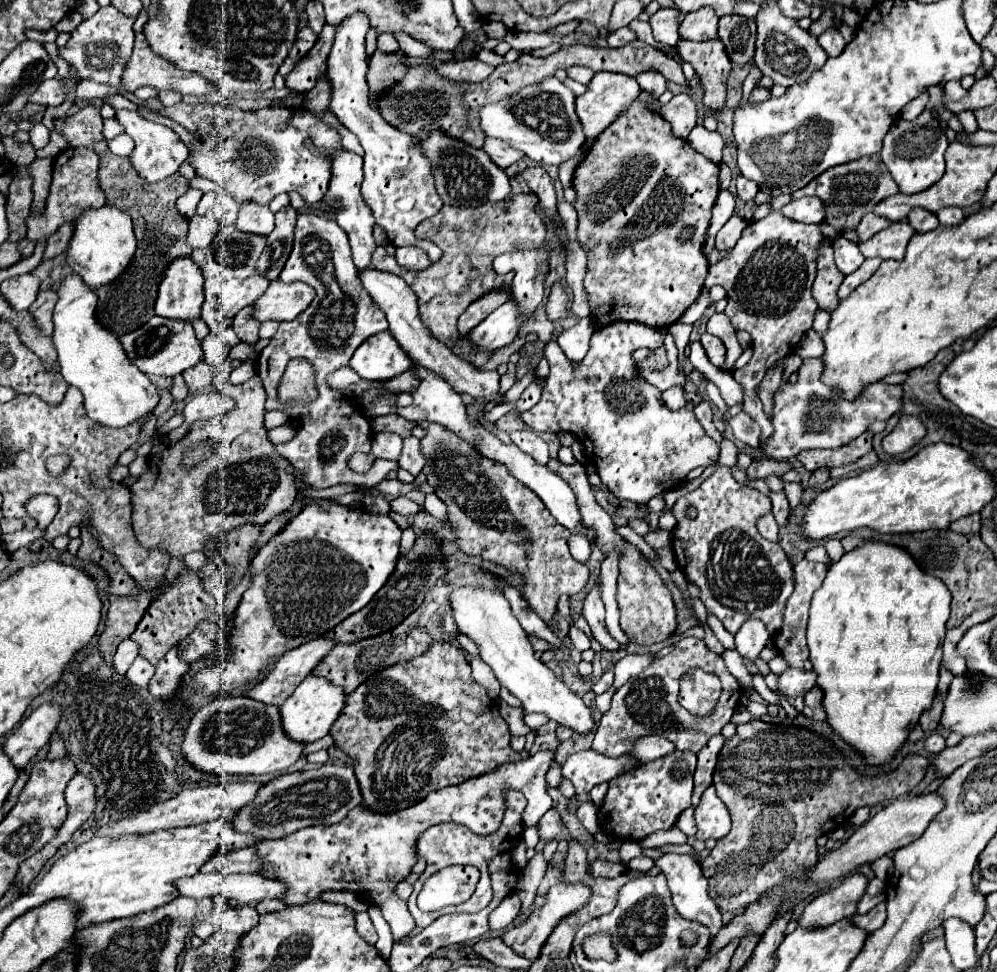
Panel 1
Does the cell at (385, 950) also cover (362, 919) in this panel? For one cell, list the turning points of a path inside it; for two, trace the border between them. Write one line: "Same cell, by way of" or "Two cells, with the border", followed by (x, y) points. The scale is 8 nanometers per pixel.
Two cells, with the border (368, 911), (368, 914), (372, 919), (372, 924), (374, 925), (374, 928), (376, 929), (378, 935), (378, 941), (374, 945)

